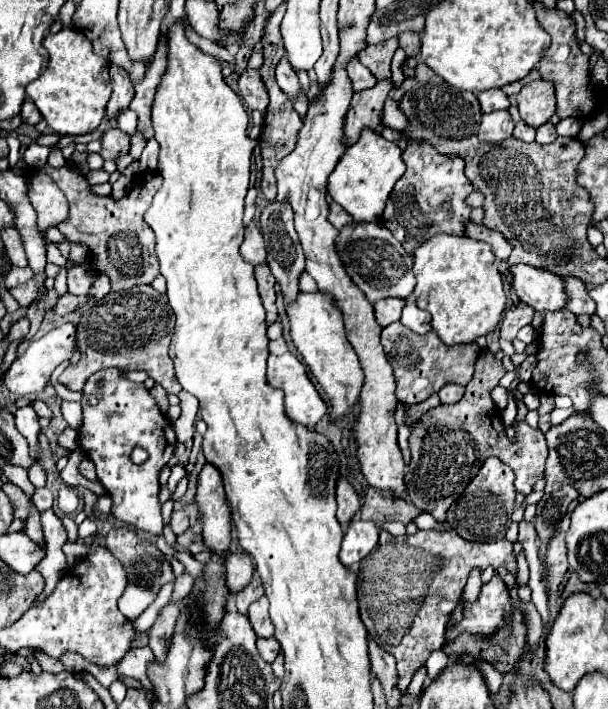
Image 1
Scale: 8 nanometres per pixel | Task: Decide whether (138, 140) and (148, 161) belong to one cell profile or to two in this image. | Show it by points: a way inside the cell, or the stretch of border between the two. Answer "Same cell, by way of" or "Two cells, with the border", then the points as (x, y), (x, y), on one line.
Two cells, with the border (138, 160), (141, 157), (142, 151), (144, 150), (148, 142), (148, 139)

